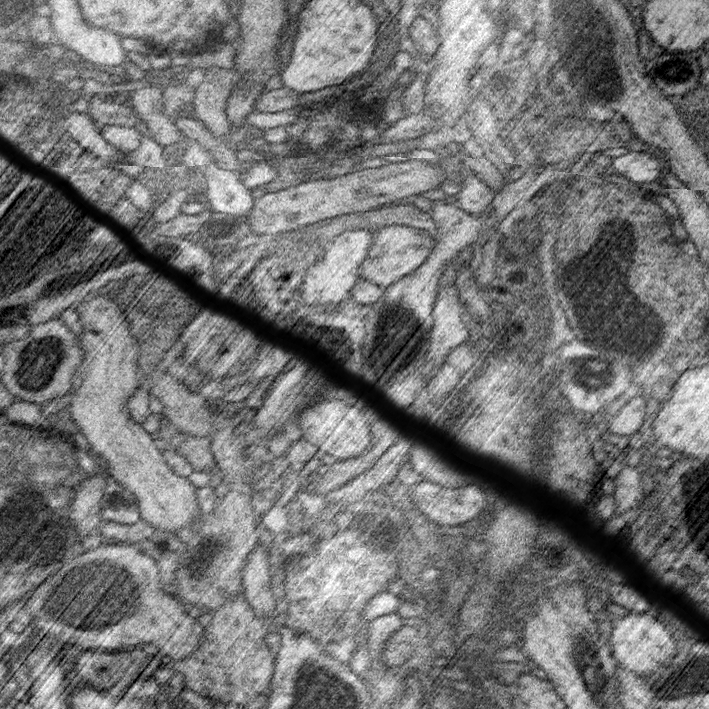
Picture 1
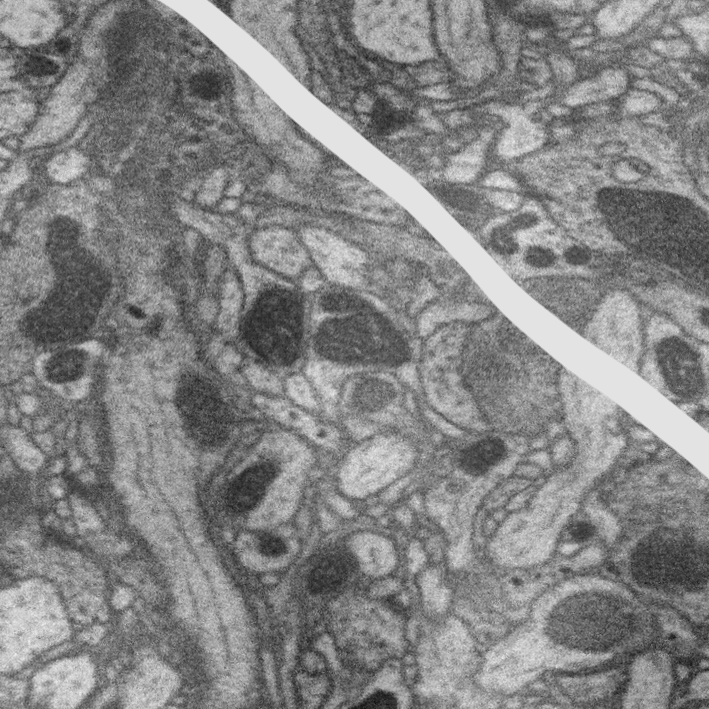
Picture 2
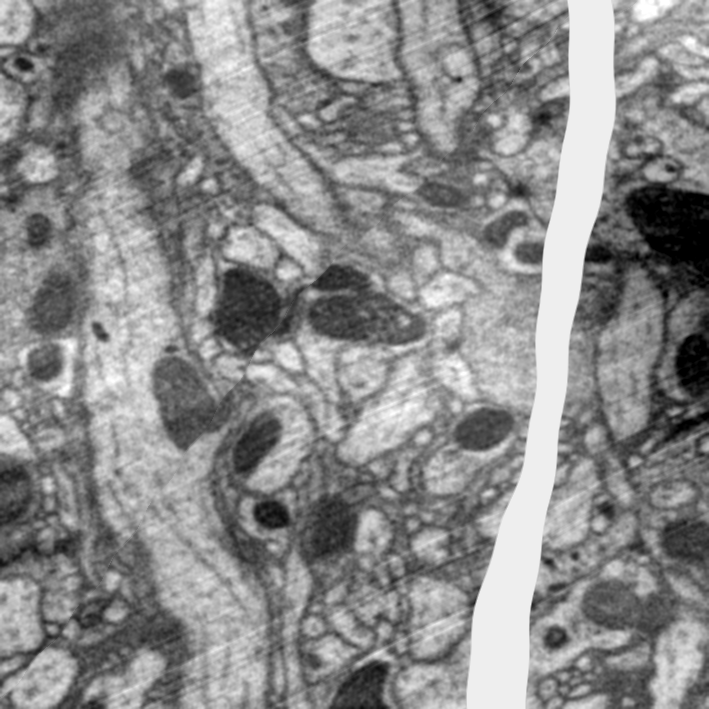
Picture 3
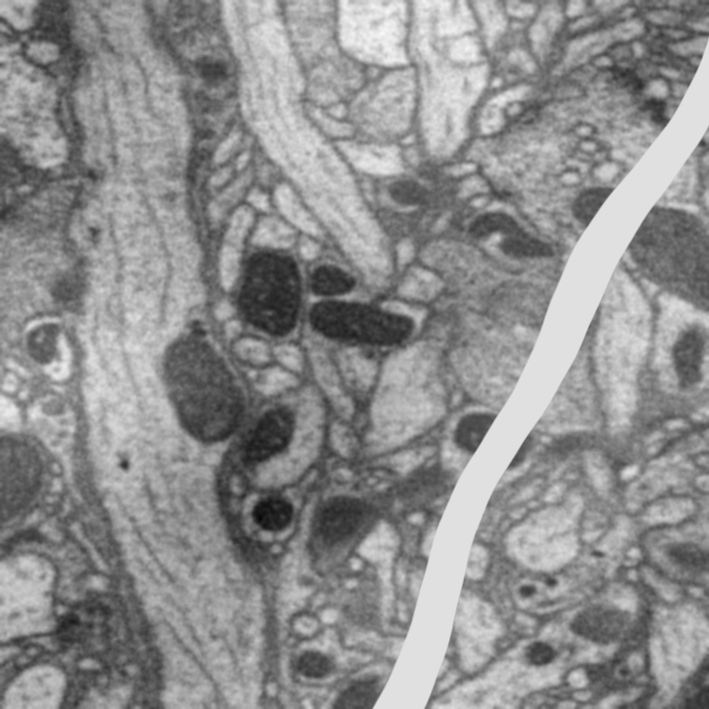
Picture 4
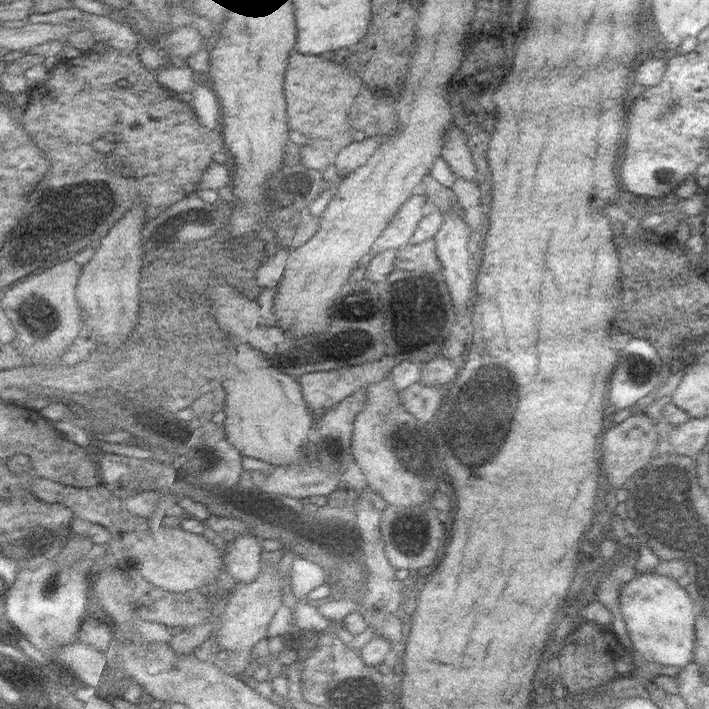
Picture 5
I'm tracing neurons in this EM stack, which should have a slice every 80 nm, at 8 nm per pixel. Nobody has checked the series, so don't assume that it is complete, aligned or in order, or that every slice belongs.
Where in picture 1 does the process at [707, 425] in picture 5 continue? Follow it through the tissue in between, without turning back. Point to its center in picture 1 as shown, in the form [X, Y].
[629, 490]

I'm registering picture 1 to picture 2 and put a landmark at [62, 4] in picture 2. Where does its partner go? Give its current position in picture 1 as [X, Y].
[648, 4]

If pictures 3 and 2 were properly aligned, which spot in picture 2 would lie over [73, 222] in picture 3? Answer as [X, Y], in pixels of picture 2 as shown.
[96, 223]

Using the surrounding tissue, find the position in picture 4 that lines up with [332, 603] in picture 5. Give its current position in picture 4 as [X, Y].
[349, 576]

